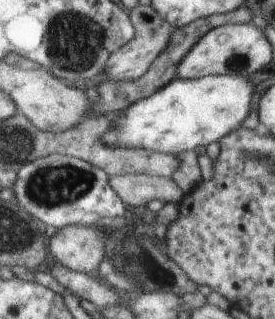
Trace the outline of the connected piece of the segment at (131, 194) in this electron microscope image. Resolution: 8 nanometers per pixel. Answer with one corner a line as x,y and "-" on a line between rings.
119,174
109,176
109,184
115,188
127,206
145,206
153,200
178,204
185,192
172,178
146,174

